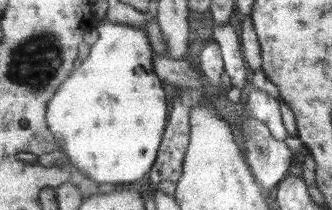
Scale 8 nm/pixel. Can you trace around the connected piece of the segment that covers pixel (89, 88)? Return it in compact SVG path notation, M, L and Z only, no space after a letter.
M107 19L100 20L96 27L99 37L98 40L91 46L89 55L81 63L79 69L75 69L69 77L69 81L65 81L62 86L61 93L57 92L53 100L48 106L48 127L53 135L57 137L60 144L60 150L67 154L71 161L71 165L77 167L81 173L85 174L89 179L97 183L135 183L139 179L143 179L147 173L152 171L152 167L158 158L158 152L164 134L167 129L167 95L163 89L163 80L157 77L155 65L153 65L154 51L151 45L151 40L148 36L148 31L141 28L136 28L127 24L113 23Z

